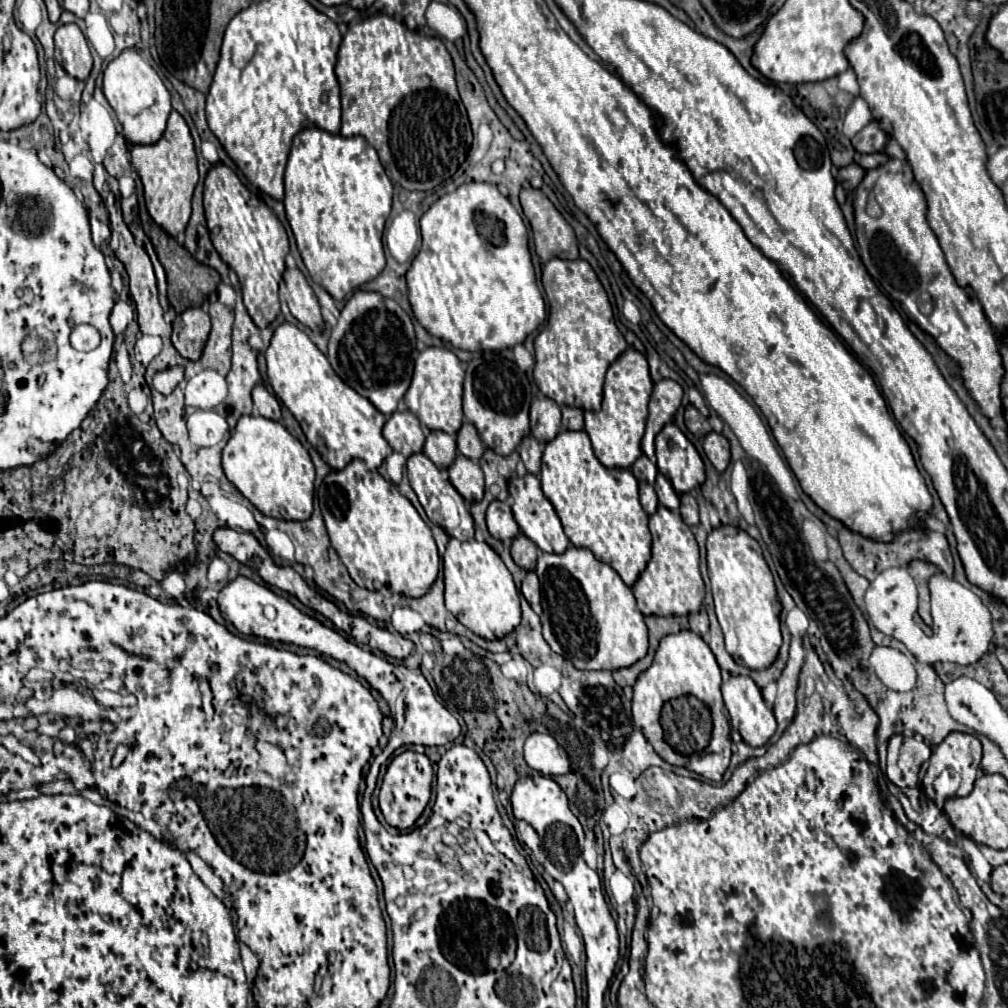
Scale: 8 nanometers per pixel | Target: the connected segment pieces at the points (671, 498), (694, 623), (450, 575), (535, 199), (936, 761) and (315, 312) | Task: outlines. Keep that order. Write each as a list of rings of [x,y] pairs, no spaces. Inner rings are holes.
[[[658,473],[654,489],[656,489],[656,493],[658,493],[658,501],[660,501],[662,507],[666,507],[666,509],[670,509],[670,511],[678,511],[678,505],[680,505],[678,493],[674,491],[672,483],[670,483],[662,473]]]
[[[702,609],[702,611],[694,613],[694,615],[690,615],[688,621],[690,621],[690,629],[692,629],[694,633],[698,633],[700,637],[706,639],[706,635],[708,635],[708,627],[710,627],[710,625],[708,625],[708,617],[706,617],[706,611]]]
[[[450,539],[444,553],[446,609],[474,635],[482,639],[502,639],[520,625],[520,597],[510,571],[488,543]]]
[[[524,187],[520,193],[520,203],[526,219],[530,221],[534,247],[542,263],[558,257],[566,261],[578,259],[578,243],[574,229],[556,211],[550,199],[532,187]]]
[[[950,733],[940,745],[934,747],[932,757],[930,757],[930,767],[924,779],[924,789],[932,793],[932,781],[946,769],[952,767],[960,773],[962,783],[960,789],[956,791],[958,797],[966,797],[972,791],[974,779],[980,769],[980,759],[982,759],[982,745],[976,735],[968,733]]]
[[[286,269],[284,273],[284,293],[286,293],[286,303],[292,313],[292,317],[310,327],[314,333],[322,333],[324,329],[324,319],[320,313],[318,299],[308,285],[306,277],[302,275],[300,269]]]

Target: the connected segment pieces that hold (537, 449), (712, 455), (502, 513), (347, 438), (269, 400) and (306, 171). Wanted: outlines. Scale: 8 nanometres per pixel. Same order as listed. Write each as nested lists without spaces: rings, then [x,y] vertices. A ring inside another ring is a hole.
[[[534,437],[522,439],[522,443],[520,443],[520,447],[518,447],[518,453],[520,453],[522,463],[524,463],[524,467],[526,467],[528,473],[532,473],[532,475],[538,475],[538,473],[540,473],[542,451],[544,451],[544,447],[542,447]]]
[[[714,431],[708,433],[704,443],[702,443],[702,449],[704,449],[706,457],[716,467],[718,473],[722,473],[728,467],[728,463],[730,463],[730,443],[724,435],[714,433]]]
[[[492,501],[486,513],[486,523],[488,523],[490,535],[498,541],[514,539],[520,533],[520,527],[512,517],[512,509],[508,501]]]
[[[282,323],[264,355],[268,363],[268,381],[276,397],[296,417],[308,443],[334,471],[344,469],[352,459],[362,459],[368,469],[380,467],[380,463],[392,453],[392,447],[382,437],[386,417],[366,397],[342,383],[326,355],[318,351],[302,329]]]
[[[258,385],[254,391],[252,391],[252,399],[254,399],[254,407],[258,409],[258,413],[266,419],[272,419],[272,421],[282,421],[282,413],[280,413],[280,403],[278,399],[264,387],[264,385]]]
[[[304,129],[294,137],[286,173],[286,217],[296,237],[298,251],[314,283],[324,287],[336,301],[342,301],[360,285],[372,281],[386,267],[382,233],[392,207],[394,187],[374,151],[362,137],[332,135],[322,129]]]

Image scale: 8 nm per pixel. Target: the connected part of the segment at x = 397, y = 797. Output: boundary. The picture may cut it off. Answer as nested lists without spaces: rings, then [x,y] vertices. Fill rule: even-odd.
[[[404,751],[392,759],[380,787],[380,809],[388,825],[396,829],[410,829],[416,823],[416,819],[422,815],[424,807],[430,801],[432,777],[432,763],[424,753]]]

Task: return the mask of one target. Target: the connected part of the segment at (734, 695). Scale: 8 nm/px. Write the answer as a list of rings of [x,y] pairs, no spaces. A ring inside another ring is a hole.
[[[742,675],[730,677],[722,685],[730,723],[742,735],[750,747],[762,747],[776,731],[776,719],[772,709],[762,699],[758,685]]]

